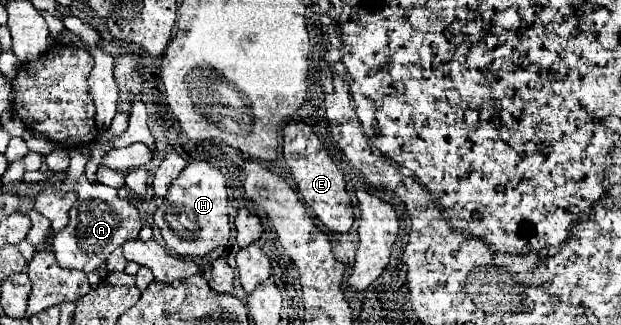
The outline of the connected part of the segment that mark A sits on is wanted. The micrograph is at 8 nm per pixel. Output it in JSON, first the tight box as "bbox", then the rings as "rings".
{"bbox":[53,182,143,272],"rings":[[[83,182],[77,188],[77,200],[69,212],[69,224],[65,226],[65,230],[61,230],[61,234],[55,234],[53,238],[53,252],[59,266],[69,270],[93,272],[107,262],[109,254],[115,248],[119,248],[127,240],[137,238],[141,226],[143,224],[137,208],[129,200],[119,200],[115,188]]]}

